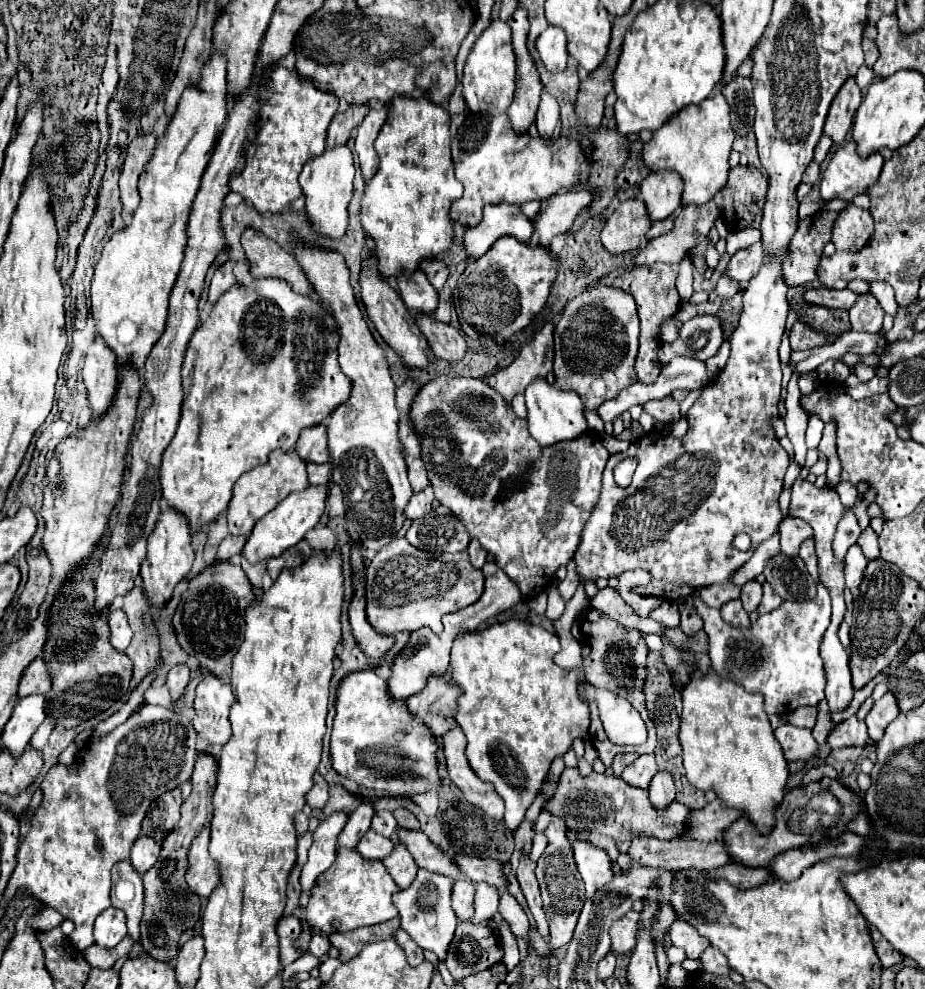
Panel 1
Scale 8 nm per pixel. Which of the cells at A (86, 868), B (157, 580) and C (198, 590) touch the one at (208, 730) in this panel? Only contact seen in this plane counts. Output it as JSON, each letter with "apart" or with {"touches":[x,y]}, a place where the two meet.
{"A":{"touches":[192,722]},"B":"apart","C":{"touches":[213,674]}}

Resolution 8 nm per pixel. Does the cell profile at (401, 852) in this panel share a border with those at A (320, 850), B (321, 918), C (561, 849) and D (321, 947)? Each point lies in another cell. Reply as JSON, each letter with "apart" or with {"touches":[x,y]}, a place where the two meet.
{"A":"apart","B":{"touches":[390,874]},"C":"apart","D":"apart"}

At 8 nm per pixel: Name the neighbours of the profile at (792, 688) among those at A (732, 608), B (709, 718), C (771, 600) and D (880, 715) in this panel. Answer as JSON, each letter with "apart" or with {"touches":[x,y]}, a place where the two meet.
{"A":{"touches":[731,624]},"B":{"touches":[743,687]},"C":{"touches":[772,610]},"D":"apart"}

